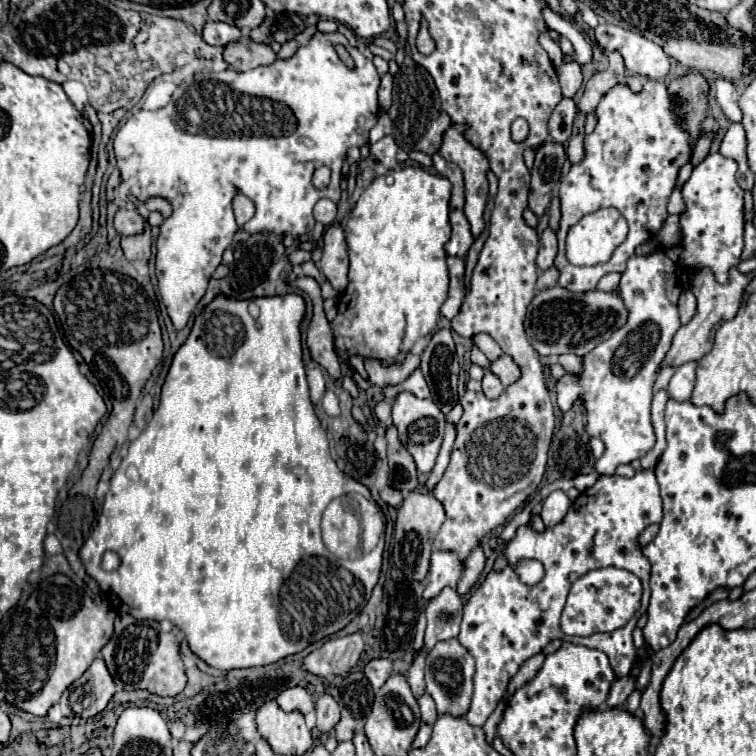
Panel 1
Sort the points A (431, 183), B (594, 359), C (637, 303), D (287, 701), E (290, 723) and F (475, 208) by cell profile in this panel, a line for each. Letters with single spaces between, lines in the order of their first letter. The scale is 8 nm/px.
A
B C
D
E
F

